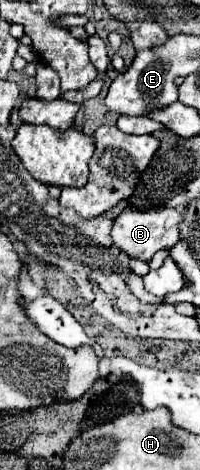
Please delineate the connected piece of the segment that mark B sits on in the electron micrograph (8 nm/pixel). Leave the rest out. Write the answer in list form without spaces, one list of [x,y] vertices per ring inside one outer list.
[[[157,209],[157,211],[121,211],[115,219],[113,219],[113,227],[111,227],[111,239],[113,245],[117,245],[119,249],[123,249],[125,253],[133,255],[133,257],[141,257],[145,261],[149,261],[155,251],[159,249],[169,249],[179,241],[179,225],[181,225],[183,213],[177,209]]]

